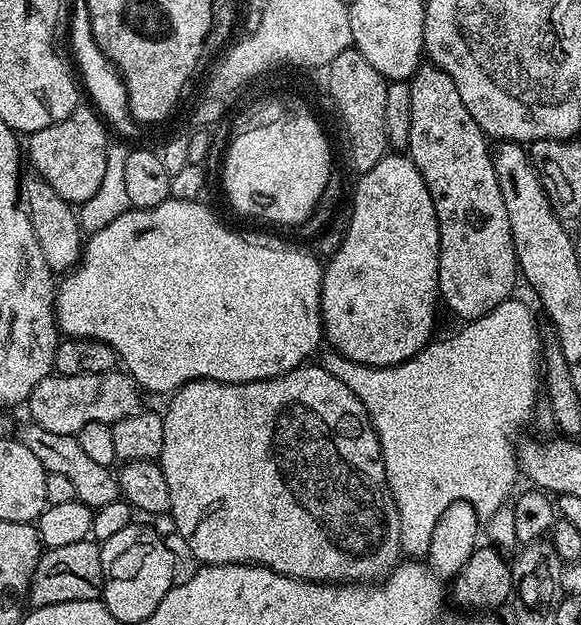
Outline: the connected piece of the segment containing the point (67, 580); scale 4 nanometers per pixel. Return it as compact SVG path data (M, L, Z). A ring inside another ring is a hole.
M86 540L79 544L67 544L64 548L46 549L31 576L30 607L67 604L68 602L95 602L105 593L105 573L101 548L96 541Z

